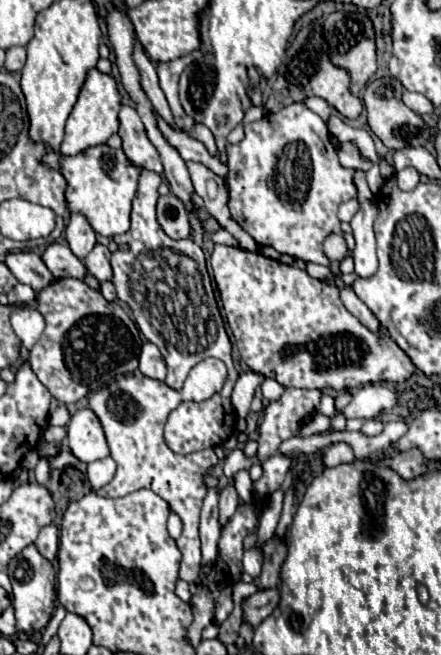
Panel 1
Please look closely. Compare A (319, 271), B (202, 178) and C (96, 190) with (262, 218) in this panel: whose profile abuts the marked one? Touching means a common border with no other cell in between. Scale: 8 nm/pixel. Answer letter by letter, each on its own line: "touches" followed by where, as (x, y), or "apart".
A: touches (318, 263)
B: touches (235, 219)
C: apart

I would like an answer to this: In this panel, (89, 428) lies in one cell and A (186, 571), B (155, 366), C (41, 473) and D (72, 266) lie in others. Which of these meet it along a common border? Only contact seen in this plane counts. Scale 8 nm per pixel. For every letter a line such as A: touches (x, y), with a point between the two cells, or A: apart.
A: touches (102, 429)
B: apart
C: apart
D: apart

